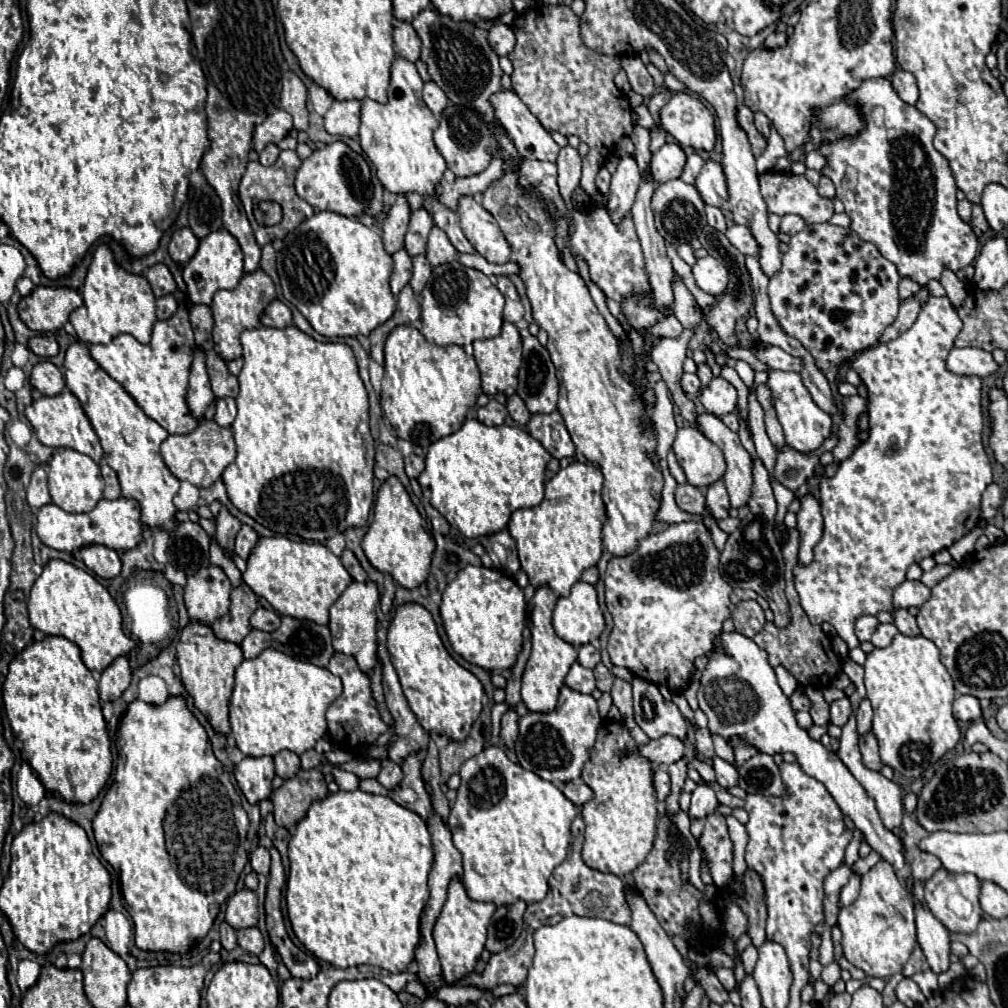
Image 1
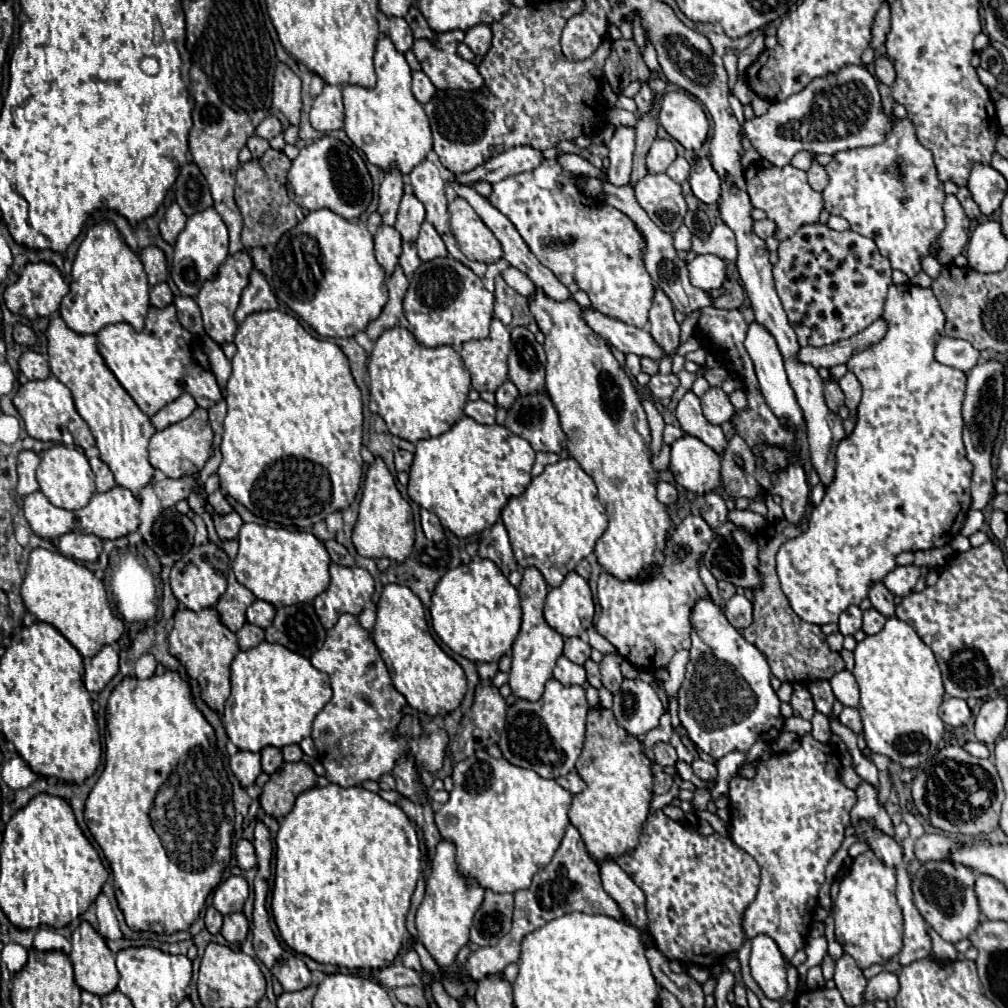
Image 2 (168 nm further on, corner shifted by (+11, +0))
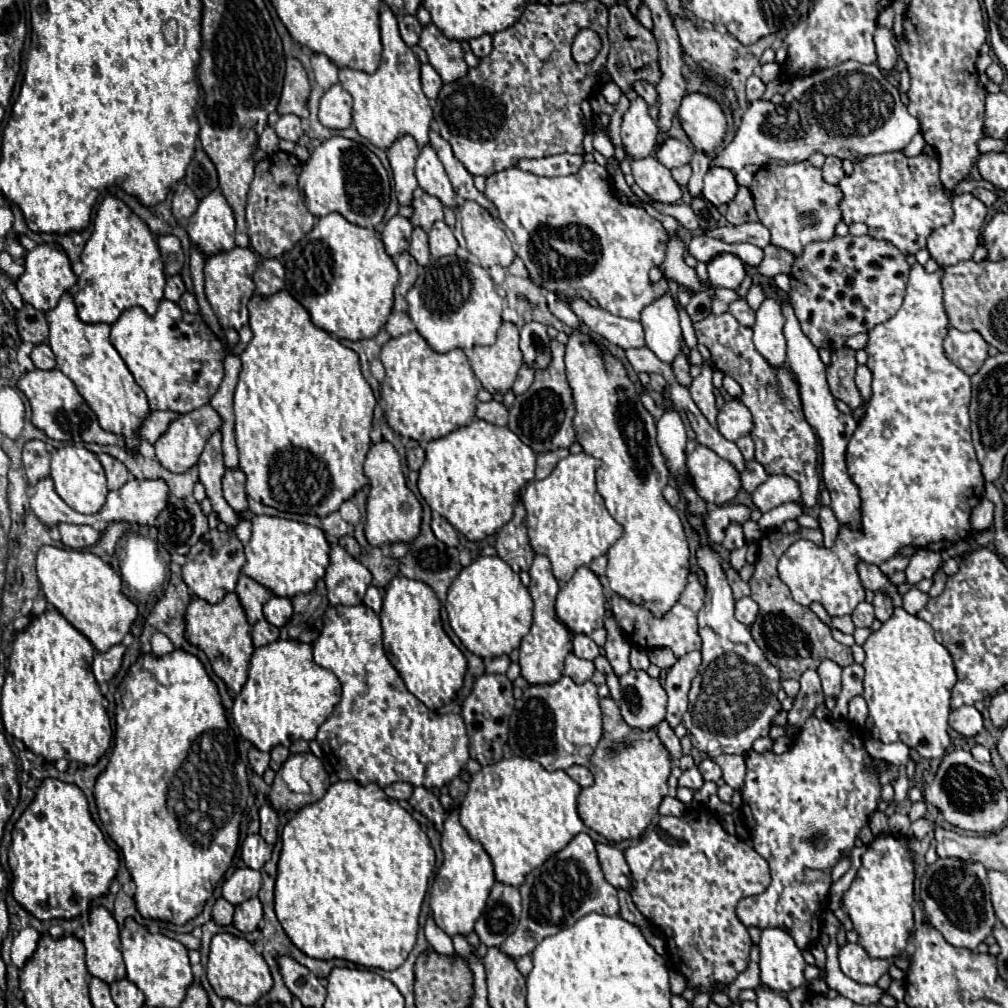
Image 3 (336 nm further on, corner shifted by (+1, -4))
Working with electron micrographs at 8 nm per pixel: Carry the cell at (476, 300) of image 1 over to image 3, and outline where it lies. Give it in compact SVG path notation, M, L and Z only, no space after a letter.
M448 255L442 259L432 259L430 265L424 269L422 279L422 267L420 275L414 283L414 287L406 295L408 301L408 315L414 321L418 333L428 341L428 345L436 353L448 353L452 349L471 349L474 345L494 345L496 333L502 323L502 297L496 291L496 283L490 279L490 275L474 261L460 259L458 255Z

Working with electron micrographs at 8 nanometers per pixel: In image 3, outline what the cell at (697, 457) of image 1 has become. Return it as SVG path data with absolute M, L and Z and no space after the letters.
M702 445L688 455L688 473L696 493L708 505L724 505L732 501L742 487L740 473L734 465Z

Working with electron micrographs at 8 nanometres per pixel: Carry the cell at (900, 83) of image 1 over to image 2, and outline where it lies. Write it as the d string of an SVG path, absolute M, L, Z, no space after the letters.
M886 57L876 59L876 79L888 87L892 87L896 81L896 69Z

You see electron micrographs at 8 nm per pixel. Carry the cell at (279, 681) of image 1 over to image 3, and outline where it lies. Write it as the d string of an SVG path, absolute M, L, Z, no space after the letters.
M278 639L252 653L248 681L234 699L232 715L244 739L260 751L270 751L276 745L290 747L298 739L312 741L338 701L338 677L314 663L312 645Z

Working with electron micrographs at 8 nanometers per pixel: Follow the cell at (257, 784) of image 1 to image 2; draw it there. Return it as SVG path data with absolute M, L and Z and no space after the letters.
M238 751L234 757L230 757L230 769L236 775L236 779L240 781L240 785L246 789L250 785L254 785L256 777L260 775L260 755L258 753L244 753Z

